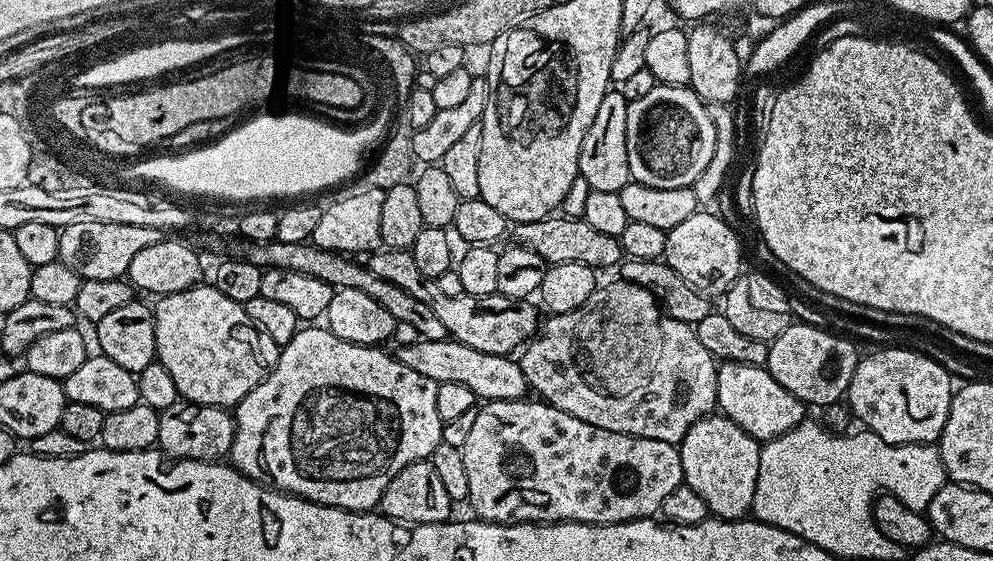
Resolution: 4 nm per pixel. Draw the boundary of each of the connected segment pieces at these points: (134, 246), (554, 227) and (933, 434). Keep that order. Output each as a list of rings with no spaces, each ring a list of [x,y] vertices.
[[[74,222],[60,229],[58,259],[70,266],[81,280],[119,280],[127,277],[130,261],[139,252],[161,239],[162,232],[150,226],[126,226],[122,222]]]
[[[553,214],[543,220],[526,222],[525,224],[513,223],[510,236],[521,248],[534,250],[543,258],[545,265],[561,264],[562,262],[578,262],[582,266],[590,266],[597,270],[603,268],[615,269],[622,259],[619,239],[610,234],[602,234],[590,226],[583,218]]]
[[[884,346],[879,350],[880,352],[872,352],[868,357],[857,359],[856,373],[852,379],[852,384],[846,393],[846,403],[852,407],[852,415],[857,421],[860,420],[867,431],[874,433],[878,438],[882,438],[888,444],[936,444],[940,439],[942,430],[946,426],[946,418],[950,414],[950,406],[952,405],[952,398],[954,395],[954,380],[949,376],[947,370],[937,360],[930,356],[925,356],[923,352],[912,352],[906,346]]]

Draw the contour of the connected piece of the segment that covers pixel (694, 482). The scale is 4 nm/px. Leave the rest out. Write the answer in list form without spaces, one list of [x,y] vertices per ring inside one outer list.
[[[709,414],[702,417],[698,422],[694,422],[694,426],[690,426],[686,438],[680,441],[678,447],[680,450],[680,457],[682,458],[684,483],[690,486],[690,490],[694,490],[694,494],[700,495],[702,502],[706,502],[709,513],[711,513],[713,517],[721,520],[743,520],[751,513],[752,503],[754,502],[754,486],[758,486],[758,462],[760,461],[761,441],[754,439],[750,434],[746,434],[746,430],[742,430],[742,426],[738,426],[730,417],[723,414]]]

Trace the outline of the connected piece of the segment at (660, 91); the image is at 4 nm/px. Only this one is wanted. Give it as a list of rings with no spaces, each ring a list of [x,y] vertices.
[[[657,83],[654,90],[650,90],[650,94],[637,100],[628,101],[628,109],[626,110],[626,154],[630,162],[630,174],[632,180],[638,184],[646,186],[658,186],[658,190],[674,190],[675,188],[693,187],[698,178],[698,174],[702,174],[702,170],[706,170],[706,166],[710,166],[710,158],[714,158],[714,146],[716,145],[716,131],[714,130],[714,122],[708,113],[708,105],[701,100],[700,96],[693,88],[683,84],[661,84]]]

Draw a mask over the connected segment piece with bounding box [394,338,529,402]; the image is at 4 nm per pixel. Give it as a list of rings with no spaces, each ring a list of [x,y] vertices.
[[[421,338],[413,344],[401,344],[394,355],[402,366],[410,366],[417,374],[423,374],[435,384],[458,382],[462,386],[474,390],[474,394],[484,402],[489,400],[518,400],[529,391],[519,363],[511,355],[480,353],[455,339],[425,340]]]

